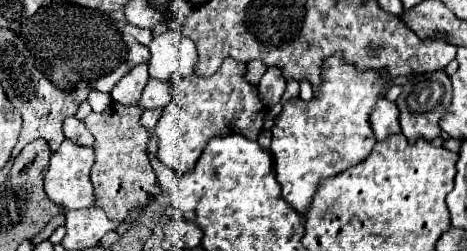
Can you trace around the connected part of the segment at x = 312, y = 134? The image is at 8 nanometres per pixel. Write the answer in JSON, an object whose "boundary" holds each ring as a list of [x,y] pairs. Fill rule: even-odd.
{"boundary":[[[336,54],[324,62],[324,84],[320,98],[284,104],[284,112],[272,128],[270,154],[274,158],[276,178],[282,186],[284,198],[300,214],[306,212],[322,178],[340,174],[360,164],[372,152],[376,138],[370,128],[368,114],[380,100],[380,92],[386,82],[388,76],[380,76],[376,70],[356,72],[352,64],[346,64],[340,54]]]}

